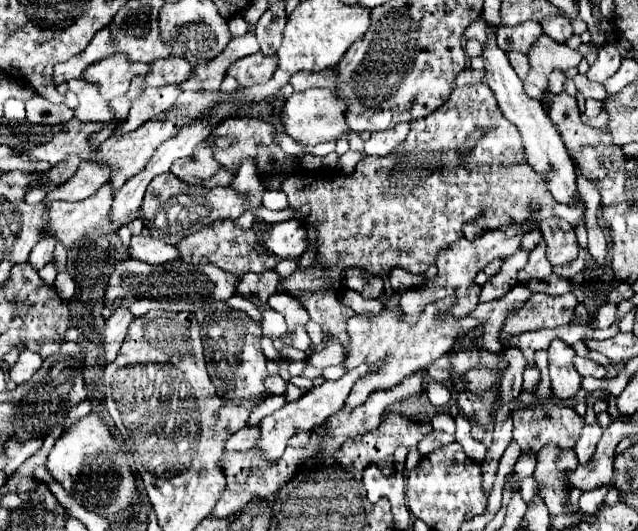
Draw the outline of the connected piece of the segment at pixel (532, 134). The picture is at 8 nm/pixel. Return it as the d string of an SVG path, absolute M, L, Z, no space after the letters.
M486 23L486 39L482 41L482 59L484 59L484 83L494 91L496 95L496 101L504 113L504 117L508 121L512 121L520 135L522 135L522 143L524 143L524 153L526 153L526 163L540 175L546 177L546 187L550 191L550 195L560 201L560 203L566 203L566 205L576 205L578 199L580 199L580 193L578 193L578 177L576 177L576 165L574 165L574 159L572 155L566 151L562 139L560 139L560 133L558 129L554 127L554 123L550 121L548 113L544 111L542 103L540 101L534 101L530 97L526 97L524 89L522 89L522 81L518 79L518 75L514 73L506 53L502 49L498 49L496 45L496 31L498 31L498 25L492 25L492 23Z

